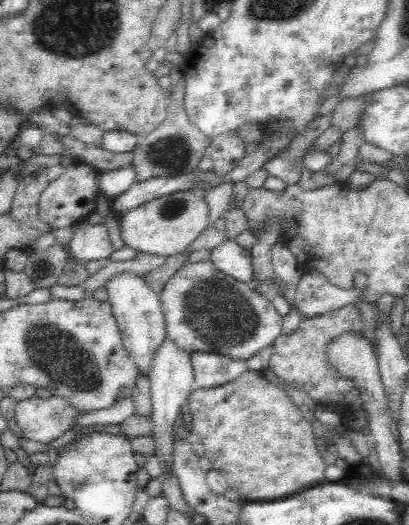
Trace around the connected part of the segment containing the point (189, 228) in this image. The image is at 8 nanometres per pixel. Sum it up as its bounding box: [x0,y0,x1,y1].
[117,190,209,257]

